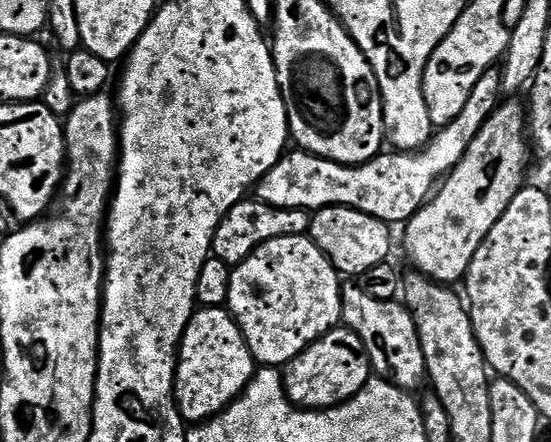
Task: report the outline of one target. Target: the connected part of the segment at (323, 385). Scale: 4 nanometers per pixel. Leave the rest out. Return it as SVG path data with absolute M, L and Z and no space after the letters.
M338 327L323 334L318 341L311 343L294 361L289 362L284 370L285 395L294 405L303 409L330 409L343 404L358 393L371 380L371 366L367 347L363 347L363 339L349 329Z

